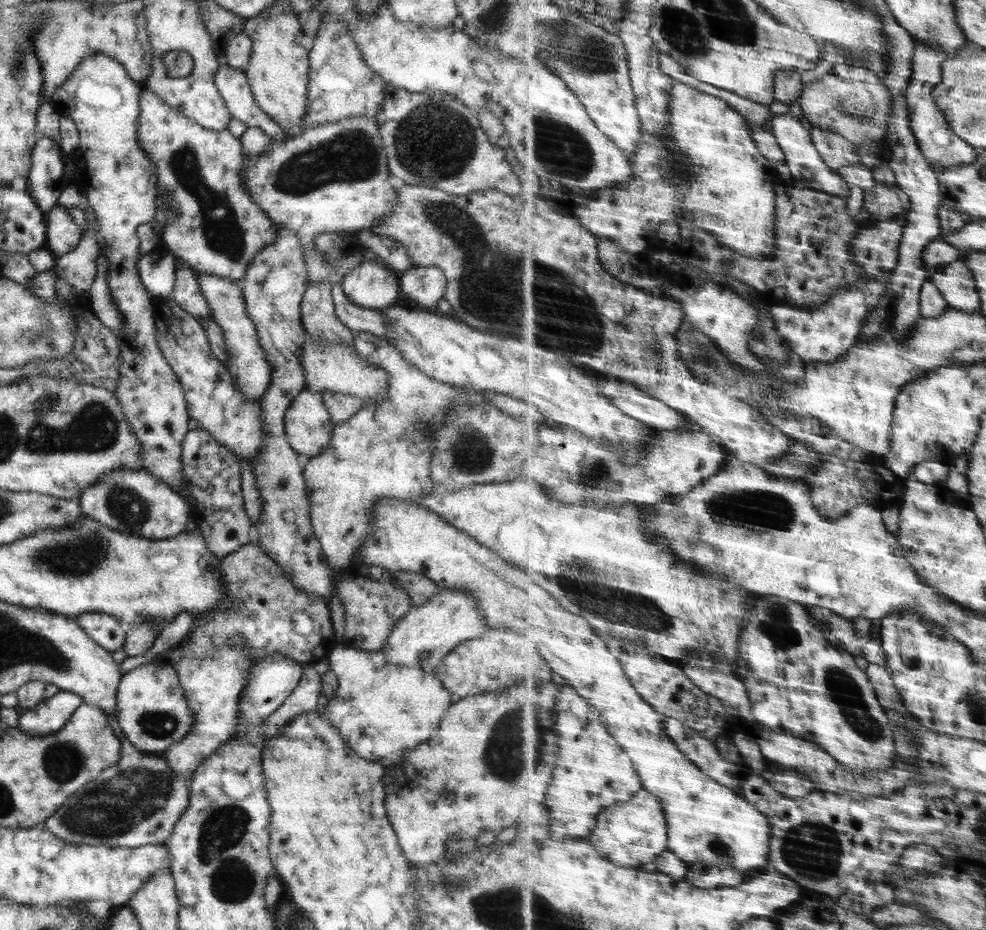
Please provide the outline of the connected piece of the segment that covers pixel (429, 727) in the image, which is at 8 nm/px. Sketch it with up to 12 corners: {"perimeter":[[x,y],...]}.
{"perimeter":[[338,641],[319,707],[366,760],[415,749],[453,704],[433,672]]}

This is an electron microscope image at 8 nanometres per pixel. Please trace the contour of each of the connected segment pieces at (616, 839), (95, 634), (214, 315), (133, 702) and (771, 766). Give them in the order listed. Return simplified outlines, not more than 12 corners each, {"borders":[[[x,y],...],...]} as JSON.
{"borders":[[[662,799],[607,807],[588,840],[634,868],[668,851]],[[77,615],[82,630],[102,648],[123,648],[126,630],[112,616]],[[198,270],[211,318],[223,331],[225,370],[259,400],[271,369],[241,288]],[[176,669],[121,676],[126,740],[161,755],[194,727]],[[765,759],[763,776],[785,796],[802,798],[818,790],[805,773]]]}

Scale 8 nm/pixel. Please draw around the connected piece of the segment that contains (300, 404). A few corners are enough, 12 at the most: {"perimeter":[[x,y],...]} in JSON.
{"perimeter":[[300,391],[285,412],[298,454],[327,450],[336,425],[322,395]]}

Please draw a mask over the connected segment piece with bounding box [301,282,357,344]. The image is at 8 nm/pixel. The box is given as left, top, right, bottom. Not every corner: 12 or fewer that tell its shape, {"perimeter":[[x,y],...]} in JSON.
{"perimeter":[[307,284],[301,322],[311,336],[352,344],[336,317],[331,285]]}

